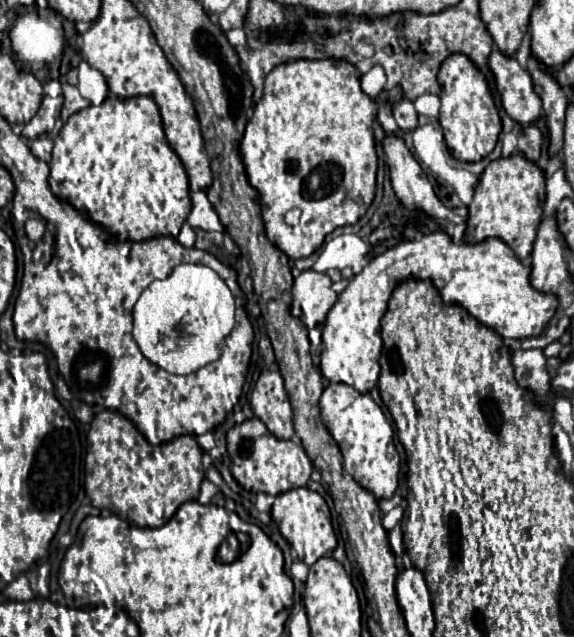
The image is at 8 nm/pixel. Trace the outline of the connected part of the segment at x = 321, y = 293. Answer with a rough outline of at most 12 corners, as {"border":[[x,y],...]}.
{"border":[[327,273],[295,277],[291,295],[297,317],[311,329],[337,301]]}

